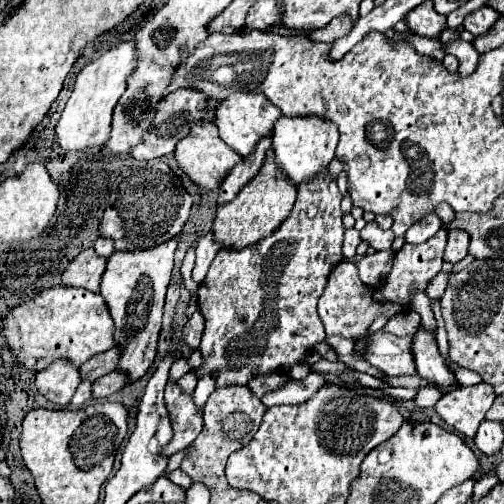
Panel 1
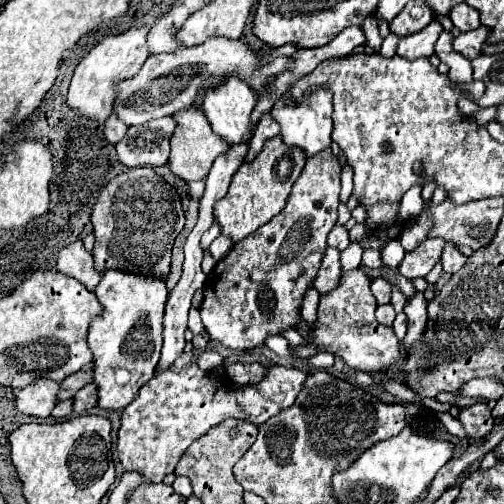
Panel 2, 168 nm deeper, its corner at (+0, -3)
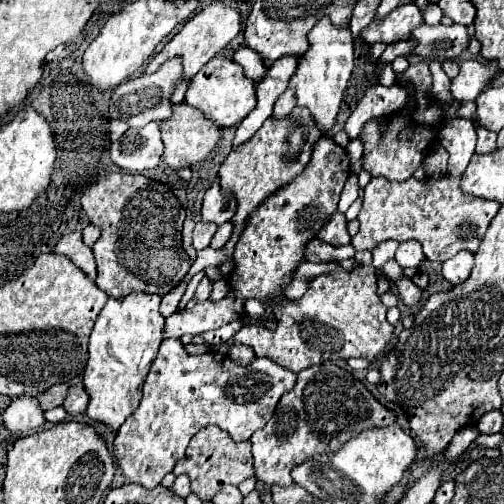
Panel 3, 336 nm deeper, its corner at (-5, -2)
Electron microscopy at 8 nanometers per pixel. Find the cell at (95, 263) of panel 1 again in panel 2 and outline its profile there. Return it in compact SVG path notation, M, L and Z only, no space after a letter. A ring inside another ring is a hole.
M74 242L60 250L56 268L58 268L58 272L82 282L90 292L94 292L98 282L102 280L102 272L98 272L94 268L92 254L86 252L82 242Z

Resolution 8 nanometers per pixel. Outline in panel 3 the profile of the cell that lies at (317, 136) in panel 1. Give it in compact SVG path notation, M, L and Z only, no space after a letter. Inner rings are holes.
M321 17L311 33L307 33L309 49L299 57L299 65L289 81L289 87L297 93L297 105L307 107L317 121L319 129L325 133L335 125L343 95L347 91L347 83L353 71L355 45L351 37L349 25L333 25L329 17Z

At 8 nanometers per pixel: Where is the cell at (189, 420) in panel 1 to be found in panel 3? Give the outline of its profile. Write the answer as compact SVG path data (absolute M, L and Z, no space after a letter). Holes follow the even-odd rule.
M165 339L143 385L139 407L115 435L115 461L129 481L157 487L173 471L177 459L185 455L191 437L199 429L217 425L235 441L247 441L257 429L267 425L279 397L295 385L295 379L295 373L263 357L249 365L239 365L217 351L187 355L179 339Z

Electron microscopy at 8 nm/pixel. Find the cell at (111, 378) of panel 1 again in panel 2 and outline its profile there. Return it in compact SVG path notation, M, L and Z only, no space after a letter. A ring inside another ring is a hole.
M86 384L74 396L74 412L76 414L80 414L96 404L98 404L98 386L94 386L94 384Z

